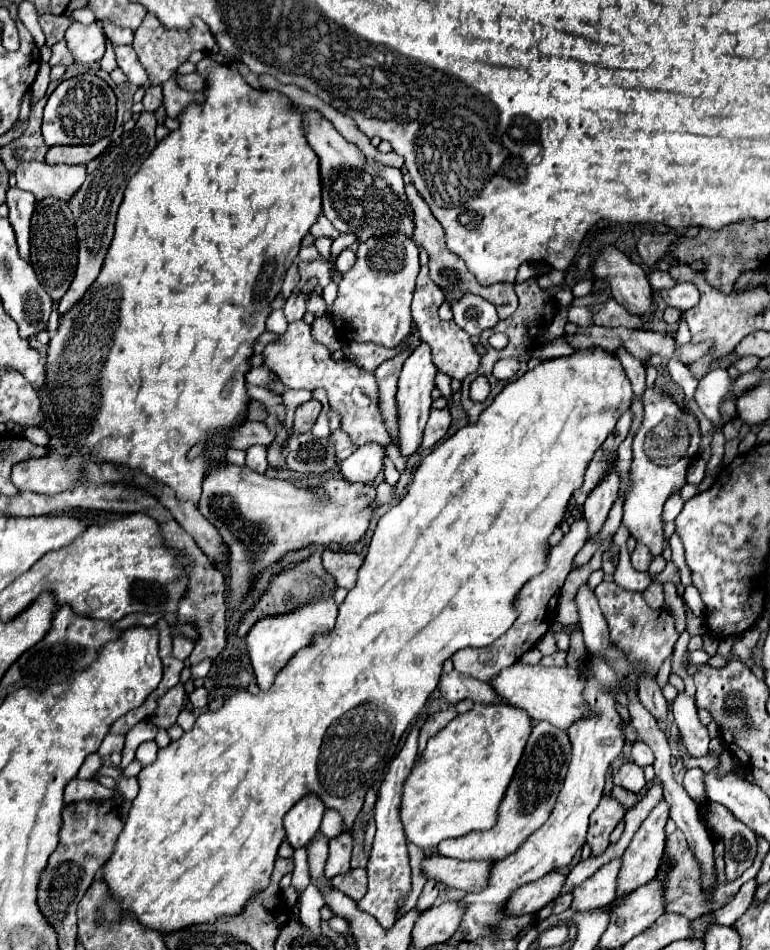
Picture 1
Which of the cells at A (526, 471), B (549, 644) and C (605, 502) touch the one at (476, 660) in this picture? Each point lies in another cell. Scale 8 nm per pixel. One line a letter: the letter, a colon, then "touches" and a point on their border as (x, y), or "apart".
A: touches (514, 609)
B: touches (541, 638)
C: touches (587, 528)

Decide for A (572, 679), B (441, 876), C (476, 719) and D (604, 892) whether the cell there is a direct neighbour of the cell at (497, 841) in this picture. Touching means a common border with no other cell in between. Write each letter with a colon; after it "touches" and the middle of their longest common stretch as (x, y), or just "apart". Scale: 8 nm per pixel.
A: touches (551, 724)
B: touches (462, 860)
C: touches (501, 799)
D: apart

